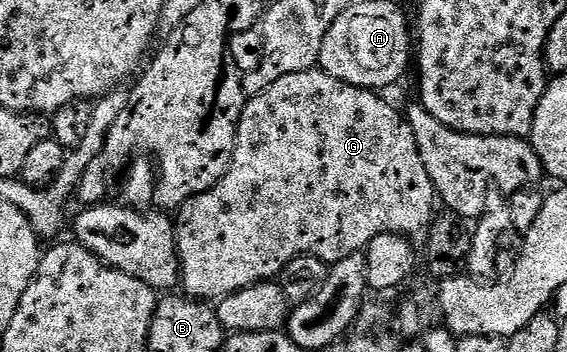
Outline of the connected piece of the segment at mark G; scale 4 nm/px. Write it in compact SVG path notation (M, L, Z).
M320 68L300 71L298 74L284 75L272 82L268 90L258 96L247 99L246 108L238 123L236 146L230 159L228 170L216 186L212 186L204 194L196 194L187 204L183 204L176 212L176 239L178 241L178 263L180 265L180 288L187 297L203 302L219 302L234 292L242 291L253 284L273 281L278 278L285 267L298 257L314 256L326 265L340 262L340 258L348 258L348 254L362 252L380 234L396 234L407 238L425 233L431 220L436 215L436 193L432 178L428 178L428 170L424 170L424 162L420 158L420 150L416 146L416 138L412 134L410 124L404 119L401 111L397 112L386 100L381 100L377 91L368 88L357 88L348 82L340 82L332 78Z

